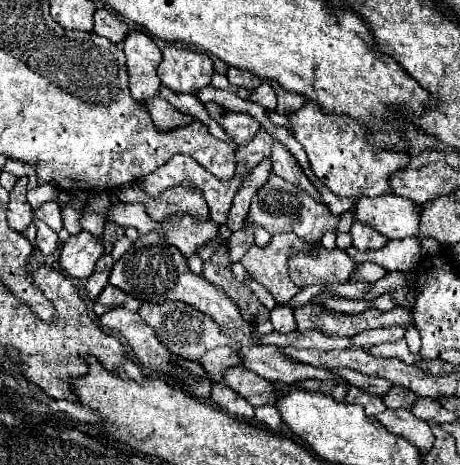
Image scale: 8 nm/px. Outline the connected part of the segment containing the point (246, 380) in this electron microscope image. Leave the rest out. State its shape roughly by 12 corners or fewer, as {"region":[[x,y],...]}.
{"region":[[243,366],[223,382],[251,406],[275,404],[275,386]]}

